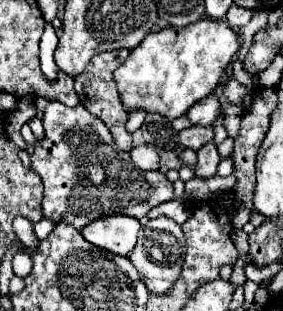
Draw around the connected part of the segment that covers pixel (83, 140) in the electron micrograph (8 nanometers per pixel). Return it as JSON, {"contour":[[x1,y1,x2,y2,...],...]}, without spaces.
{"contour":[[56,100,48,102,42,114,42,124,44,138,34,144,30,168,44,184,42,214,46,220,54,224,70,222,70,226,82,230,90,222,110,214,142,218,154,206,174,198,172,182,168,182,158,170,140,170,128,152,116,148,106,124,100,118,94,118,94,114,90,114,82,104,70,108]]}

